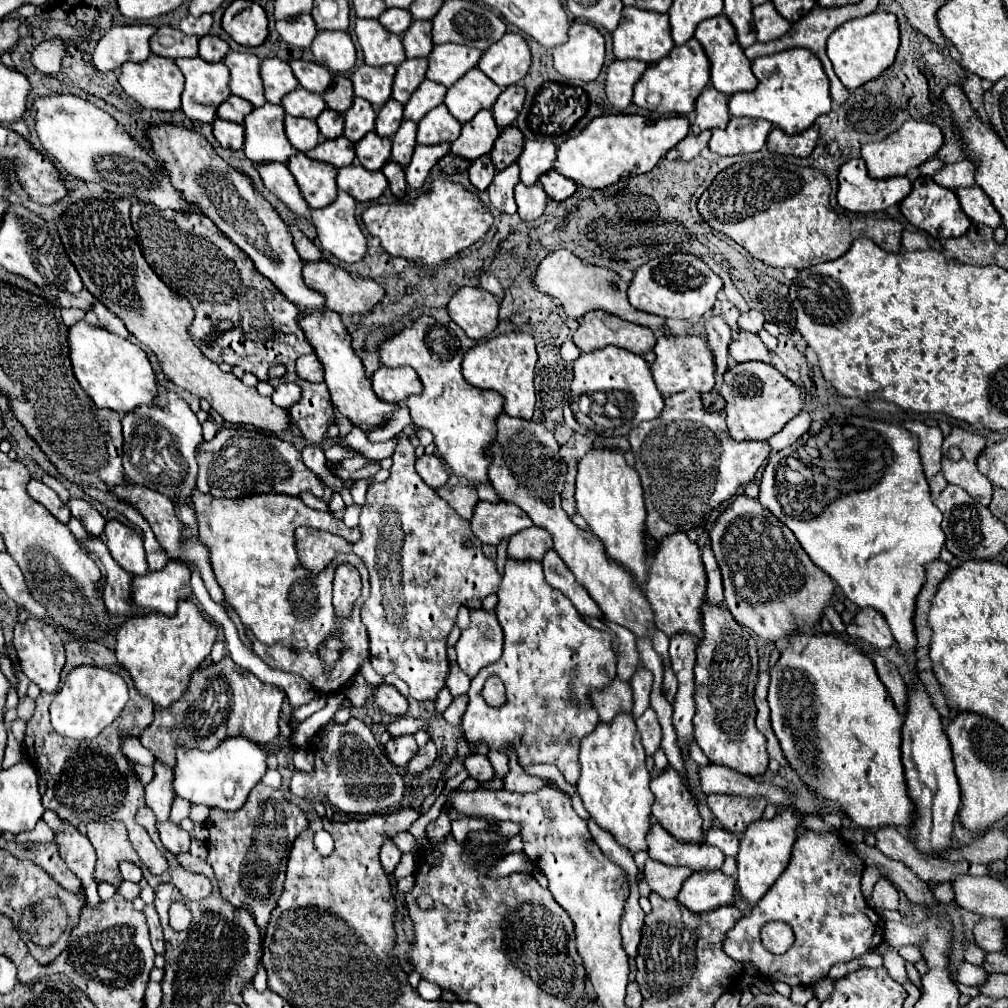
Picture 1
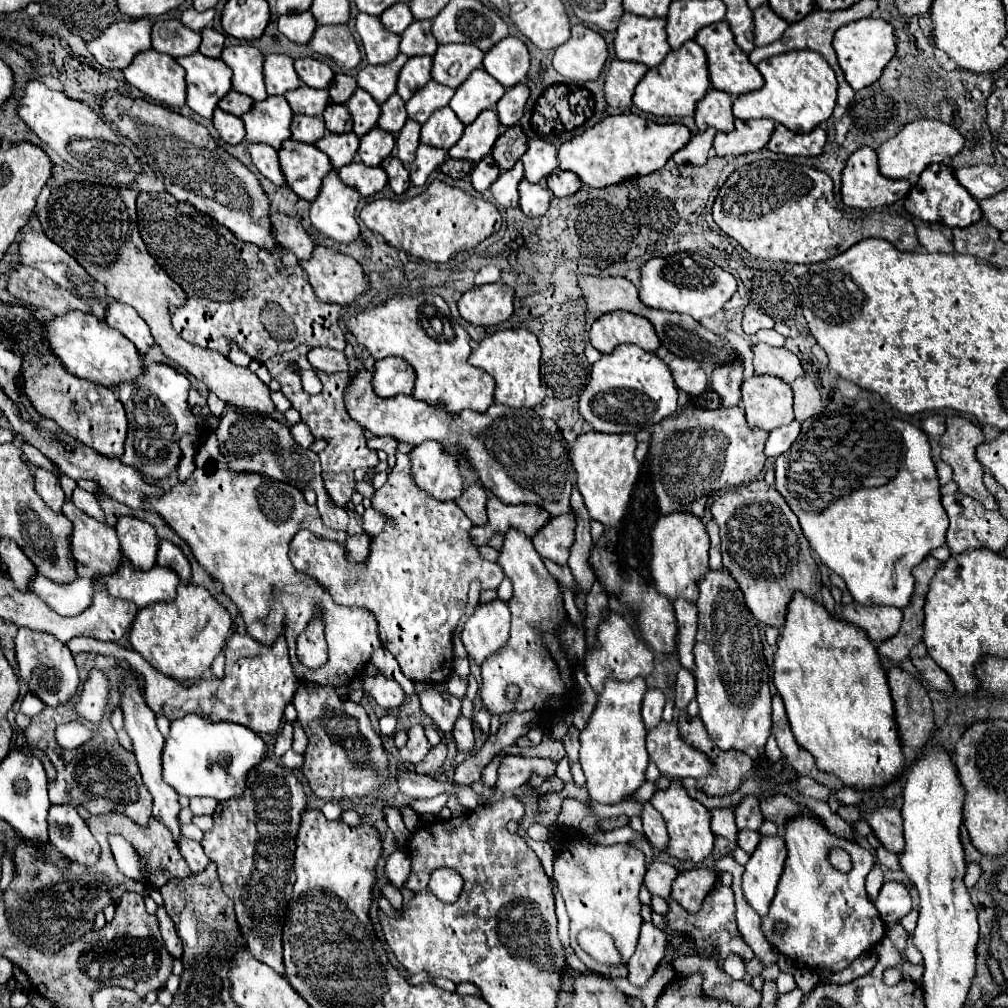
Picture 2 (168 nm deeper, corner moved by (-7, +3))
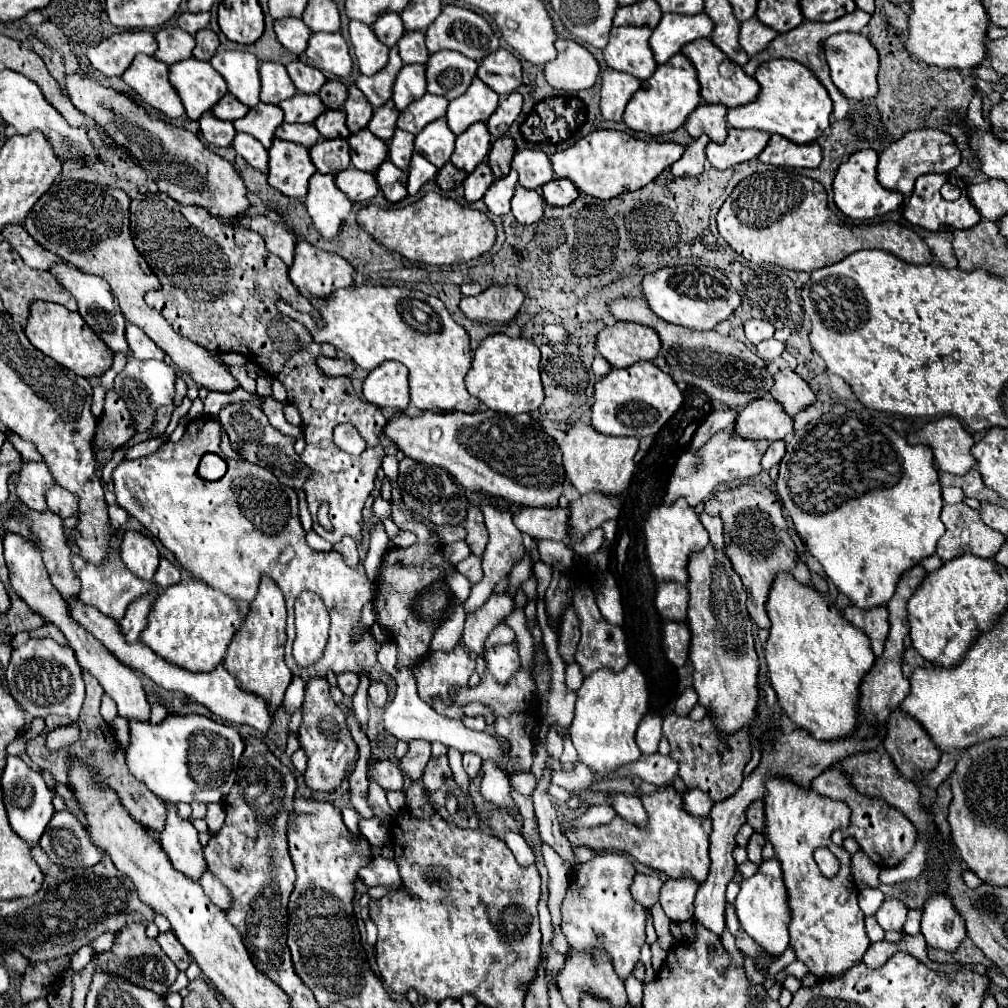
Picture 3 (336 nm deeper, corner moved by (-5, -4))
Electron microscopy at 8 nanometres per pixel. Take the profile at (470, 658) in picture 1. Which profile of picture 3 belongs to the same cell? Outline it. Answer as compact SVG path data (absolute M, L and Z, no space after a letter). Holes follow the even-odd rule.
M492 592L490 598L484 602L484 606L466 616L464 634L462 634L464 646L474 654L482 654L490 628L494 628L500 620L504 620L514 608L516 604L510 594Z

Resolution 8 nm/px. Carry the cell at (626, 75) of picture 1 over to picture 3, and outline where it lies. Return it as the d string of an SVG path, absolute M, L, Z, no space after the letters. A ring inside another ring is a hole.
M606 68L602 74L602 116L610 122L620 122L628 100L640 88L640 80L630 74Z

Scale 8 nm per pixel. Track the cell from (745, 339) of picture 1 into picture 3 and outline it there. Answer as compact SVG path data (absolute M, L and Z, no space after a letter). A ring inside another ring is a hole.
M780 368L780 372L774 376L774 388L772 388L772 398L782 404L788 416L796 416L798 412L806 410L816 402L816 394L810 390L808 382L802 380L796 372L790 368Z

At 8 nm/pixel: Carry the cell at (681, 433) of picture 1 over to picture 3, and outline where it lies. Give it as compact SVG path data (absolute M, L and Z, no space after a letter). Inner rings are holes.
M724 430L718 432L702 450L698 452L684 452L674 468L674 474L668 482L668 490L666 490L666 498L664 502L670 504L676 498L684 496L688 500L688 504L692 508L696 508L696 504L700 504L702 500L706 500L708 496L712 496L714 488L718 484L726 484L732 480L748 480L752 476L756 476L760 472L760 458L764 456L768 448L766 440L744 440L732 434L732 430Z

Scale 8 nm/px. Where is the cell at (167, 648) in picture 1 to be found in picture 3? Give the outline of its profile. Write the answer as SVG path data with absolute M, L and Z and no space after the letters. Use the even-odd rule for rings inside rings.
M186 578L160 592L140 640L172 664L190 668L190 672L212 672L224 660L224 654L242 624L240 608L230 596L196 578Z

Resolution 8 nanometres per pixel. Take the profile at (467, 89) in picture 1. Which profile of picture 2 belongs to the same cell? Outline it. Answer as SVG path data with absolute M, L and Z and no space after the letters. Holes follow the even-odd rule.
M480 67L468 81L464 81L464 85L460 85L460 89L456 89L450 107L464 125L470 125L482 111L494 109L504 91L506 89Z

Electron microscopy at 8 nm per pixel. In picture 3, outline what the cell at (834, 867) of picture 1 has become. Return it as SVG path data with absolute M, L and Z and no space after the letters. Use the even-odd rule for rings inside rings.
M768 778L764 786L766 840L772 842L782 866L792 908L790 946L794 946L798 960L818 978L842 974L860 964L870 946L864 932L864 914L858 906L858 888L850 874L850 854L830 840L834 830L850 826L850 808L844 802L820 796L812 788L802 788L788 778ZM822 846L838 848L840 872L834 878L826 878L812 856Z

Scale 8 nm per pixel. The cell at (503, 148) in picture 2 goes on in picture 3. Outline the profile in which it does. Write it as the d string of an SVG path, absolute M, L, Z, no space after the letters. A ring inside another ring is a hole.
M502 136L492 144L488 154L488 164L496 178L502 178L510 172L510 162L514 158L514 152L516 152L516 144L510 136Z

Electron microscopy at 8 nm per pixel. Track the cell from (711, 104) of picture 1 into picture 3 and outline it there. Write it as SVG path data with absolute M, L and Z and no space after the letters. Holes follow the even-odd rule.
M700 104L686 120L686 130L692 138L706 134L712 142L722 144L726 140L726 106L722 104Z

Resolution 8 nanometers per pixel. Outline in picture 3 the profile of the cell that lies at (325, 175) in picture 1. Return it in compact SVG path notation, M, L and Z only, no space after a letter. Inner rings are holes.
M274 138L268 150L268 184L290 198L302 198L308 192L308 180L316 172L308 148Z

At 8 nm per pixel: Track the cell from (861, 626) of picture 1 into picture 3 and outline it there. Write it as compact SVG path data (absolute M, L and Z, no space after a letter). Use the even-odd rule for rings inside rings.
M848 606L842 610L844 618L848 622L852 622L856 628L864 630L872 642L872 652L874 656L882 656L882 648L884 648L884 640L888 636L888 612L886 608L868 608L868 610L860 610L854 606Z

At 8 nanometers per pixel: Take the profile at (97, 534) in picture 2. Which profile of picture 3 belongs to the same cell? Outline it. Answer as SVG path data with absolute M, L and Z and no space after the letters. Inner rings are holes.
M16 502L8 514L16 520L28 520L28 528L34 536L34 540L38 542L40 546L40 552L42 552L42 560L44 560L44 566L48 568L48 574L50 574L50 580L54 584L54 588L62 594L62 598L74 598L78 596L78 590L80 590L80 582L78 578L74 578L74 572L72 572L72 564L70 564L70 548L66 546L66 540L64 540L64 526L62 526L62 518L56 516L54 512L34 512L30 508L26 508L26 504L22 502Z

